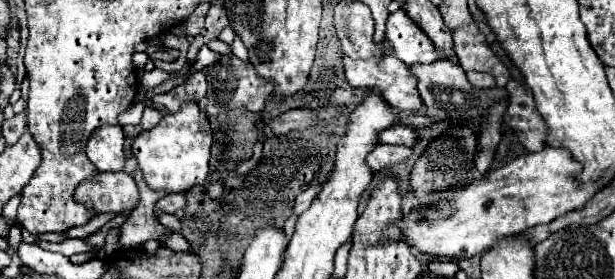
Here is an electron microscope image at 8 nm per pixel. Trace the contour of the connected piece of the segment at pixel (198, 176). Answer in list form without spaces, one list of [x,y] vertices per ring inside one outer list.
[[[185,103],[179,113],[165,115],[157,127],[143,131],[133,143],[133,155],[139,161],[145,183],[155,191],[185,193],[193,185],[203,185],[209,175],[209,153],[213,131],[207,115],[197,103]]]

